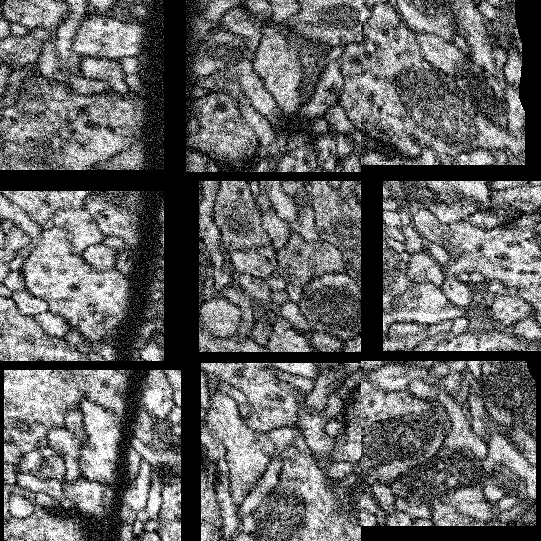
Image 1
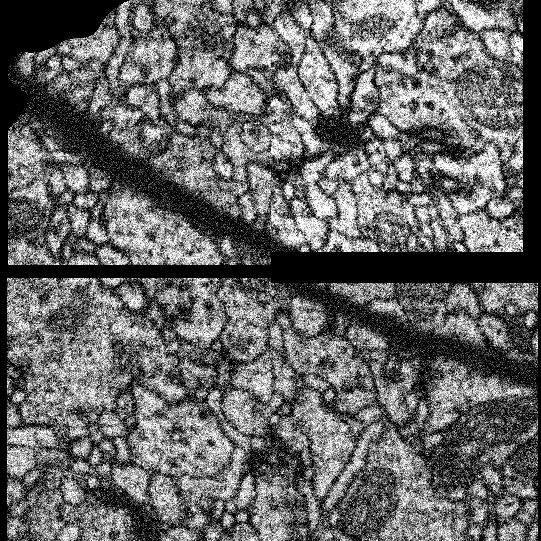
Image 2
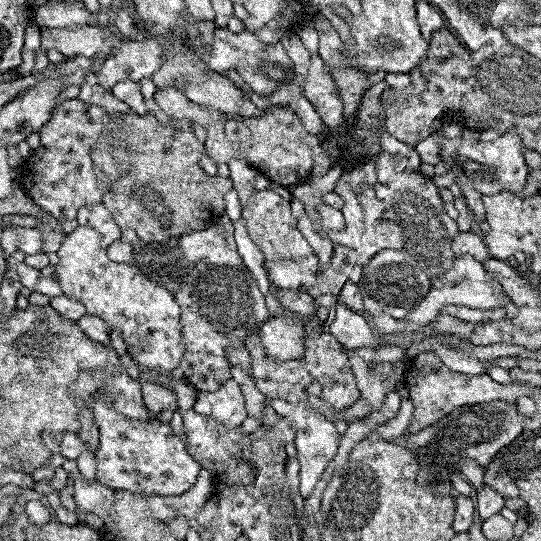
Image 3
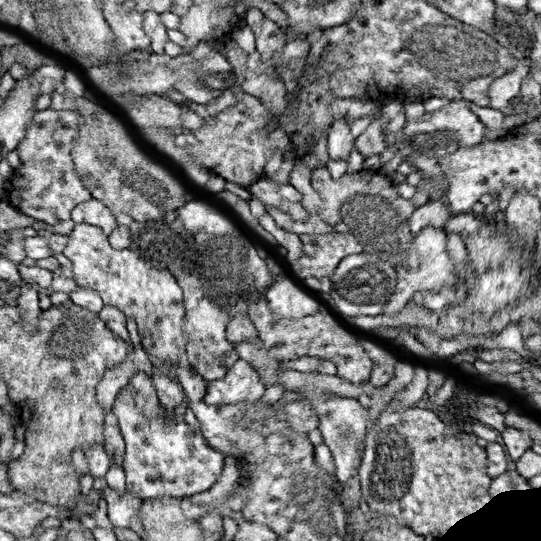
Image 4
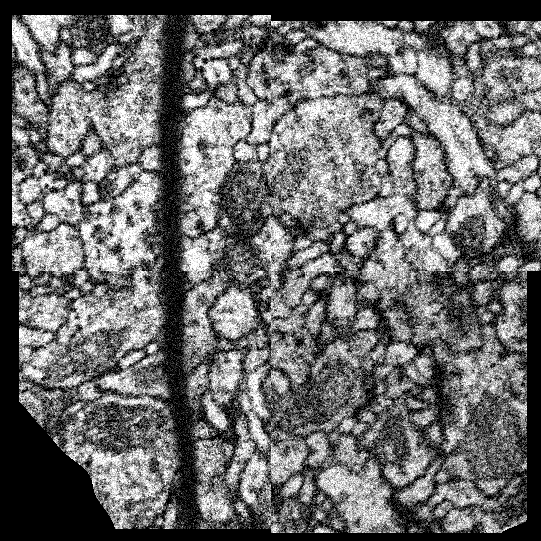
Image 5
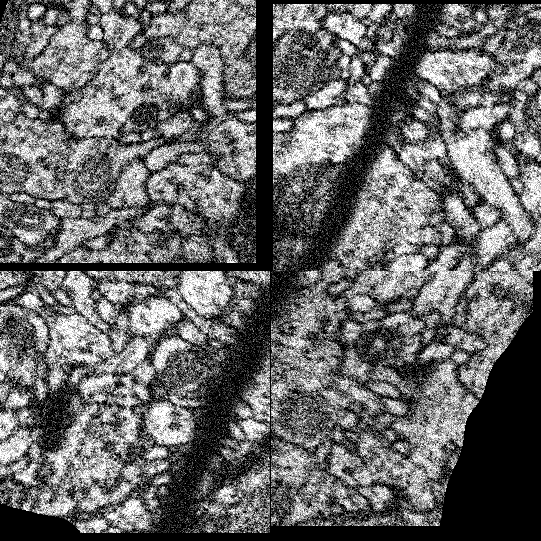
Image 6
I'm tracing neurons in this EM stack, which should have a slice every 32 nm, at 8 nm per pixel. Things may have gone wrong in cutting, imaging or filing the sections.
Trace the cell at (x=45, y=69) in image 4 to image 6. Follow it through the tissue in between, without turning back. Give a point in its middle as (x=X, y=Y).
(x=485, y=215)

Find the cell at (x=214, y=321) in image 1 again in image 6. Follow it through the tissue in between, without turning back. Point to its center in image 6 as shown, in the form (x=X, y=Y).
(x=201, y=289)

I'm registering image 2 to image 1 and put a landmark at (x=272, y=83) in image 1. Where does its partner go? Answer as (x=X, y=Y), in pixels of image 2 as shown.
(x=314, y=93)

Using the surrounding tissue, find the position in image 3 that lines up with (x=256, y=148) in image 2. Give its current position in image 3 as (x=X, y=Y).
(x=238, y=148)

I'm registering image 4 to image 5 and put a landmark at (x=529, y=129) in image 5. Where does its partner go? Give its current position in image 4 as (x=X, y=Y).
(x=116, y=10)

